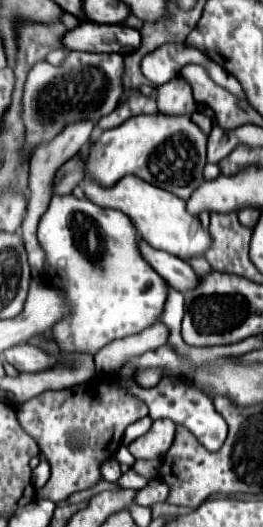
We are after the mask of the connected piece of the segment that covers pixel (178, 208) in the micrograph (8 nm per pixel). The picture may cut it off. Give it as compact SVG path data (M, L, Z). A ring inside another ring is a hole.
M126 176L120 182L116 182L116 186L104 190L104 186L96 186L96 182L88 182L88 178L84 180L84 192L86 198L90 202L96 202L98 206L104 208L114 208L120 210L124 214L128 214L128 218L132 218L132 224L136 226L138 234L154 248L170 252L178 258L186 258L186 256L198 256L204 254L210 246L210 234L202 228L200 220L196 216L192 216L184 206L186 202L182 202L180 198L176 198L174 194L160 190L148 182L144 182L142 178L136 176Z

